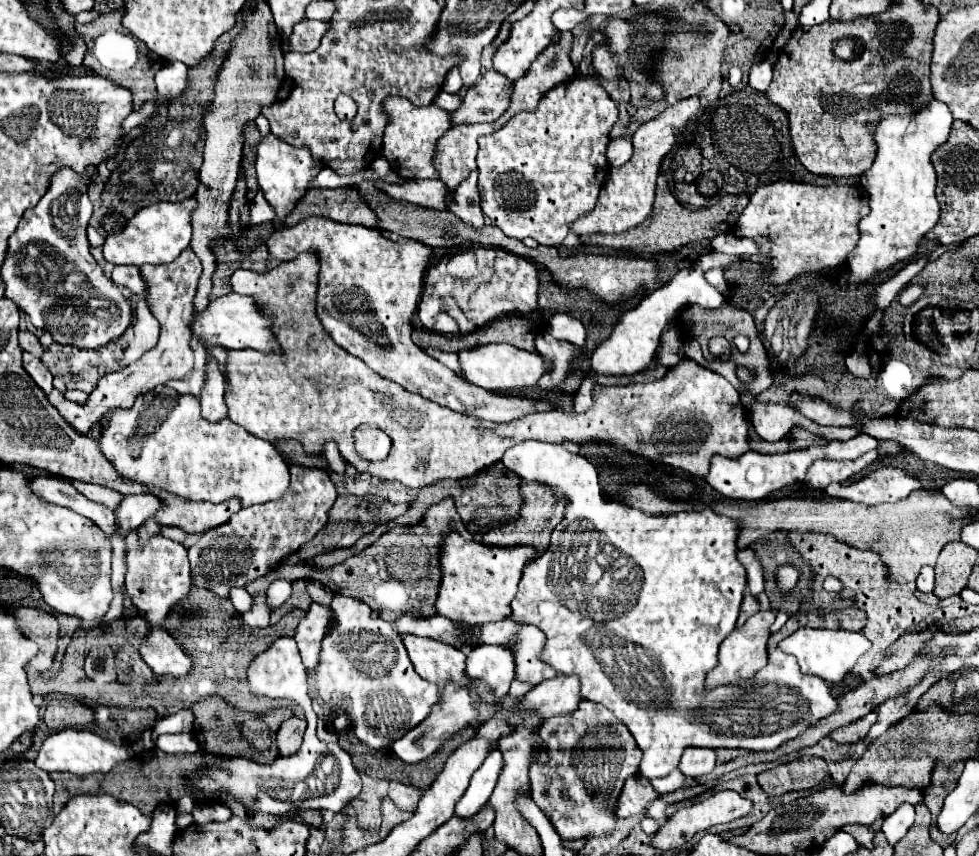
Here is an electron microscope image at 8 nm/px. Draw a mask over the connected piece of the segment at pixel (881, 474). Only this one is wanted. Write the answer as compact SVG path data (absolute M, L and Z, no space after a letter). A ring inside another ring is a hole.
M882 467L868 473L864 479L852 485L831 483L824 491L831 497L850 499L872 507L872 505L896 503L900 499L906 499L912 491L920 487L922 487L920 481L910 477L904 469Z

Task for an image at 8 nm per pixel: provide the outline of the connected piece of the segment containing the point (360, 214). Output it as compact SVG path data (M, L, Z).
M308 189L294 211L286 215L284 225L294 225L306 215L326 215L338 223L376 227L374 213L354 189Z

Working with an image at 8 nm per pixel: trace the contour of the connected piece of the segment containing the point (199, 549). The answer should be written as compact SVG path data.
M290 463L288 469L292 483L282 499L240 509L226 523L222 523L222 527L204 531L188 549L194 587L204 587L212 593L218 593L218 597L228 599L232 587L246 587L264 577L326 525L328 511L338 499L330 471L302 467L296 463Z

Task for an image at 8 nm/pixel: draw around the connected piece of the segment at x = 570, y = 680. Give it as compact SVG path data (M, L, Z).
M558 675L554 679L546 679L532 687L526 695L518 699L518 711L530 711L540 719L548 719L554 715L568 715L578 709L580 701L580 683L574 675Z

